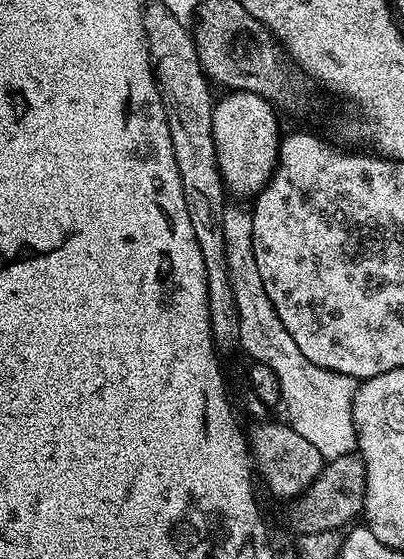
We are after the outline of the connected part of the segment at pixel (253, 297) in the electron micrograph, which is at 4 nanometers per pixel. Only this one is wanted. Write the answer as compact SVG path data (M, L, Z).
M227 204L223 211L223 225L228 275L232 295L235 296L236 311L239 313L241 352L246 352L251 362L259 361L276 371L276 379L282 392L281 404L286 405L285 420L293 429L300 431L300 435L304 435L304 439L308 439L308 443L312 443L316 451L320 451L323 459L355 452L356 431L352 423L352 403L359 382L348 375L328 371L306 359L300 347L296 347L292 335L288 335L284 323L280 323L280 315L276 315L276 307L272 305L272 299L268 299L264 283L260 283L260 271L256 267L256 255L252 251L250 209Z

